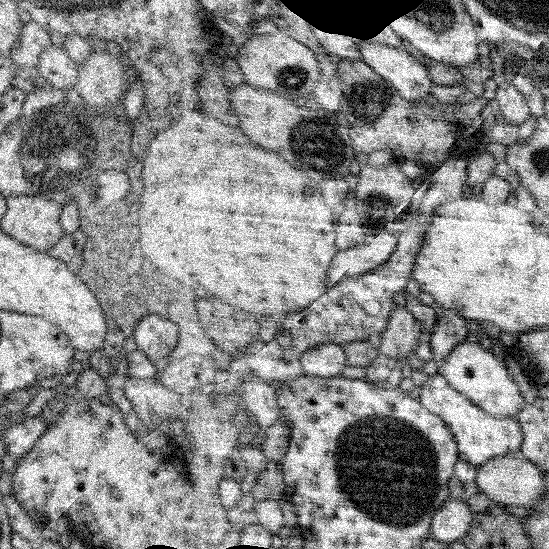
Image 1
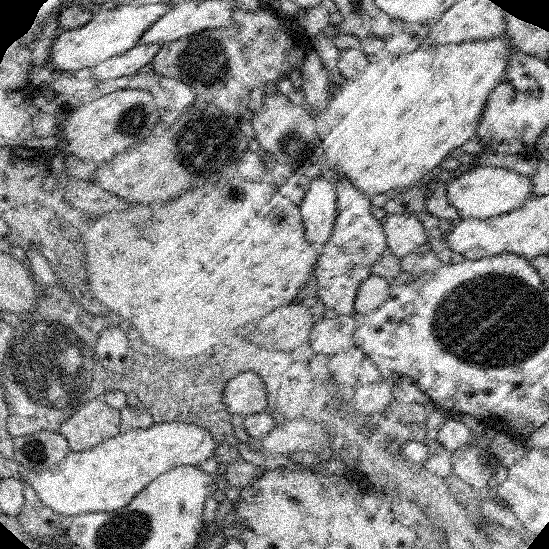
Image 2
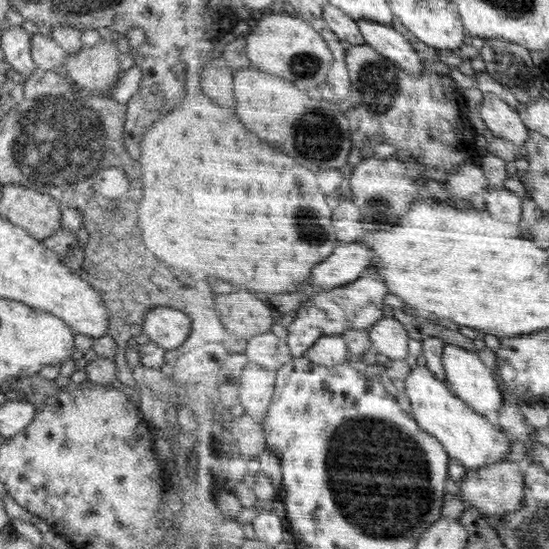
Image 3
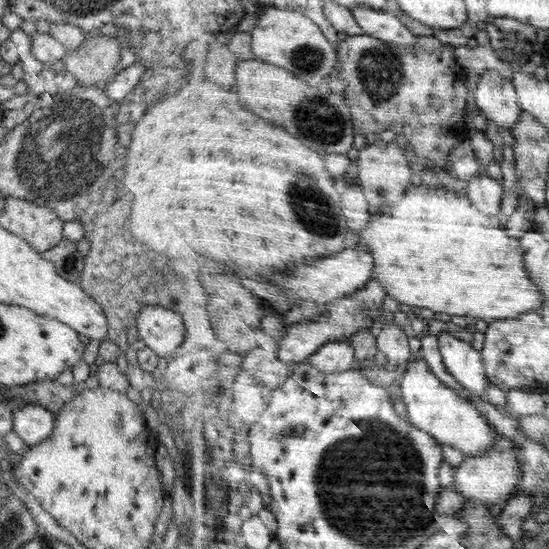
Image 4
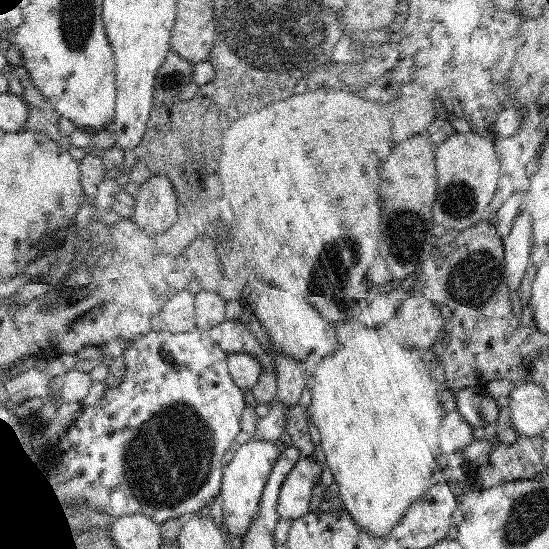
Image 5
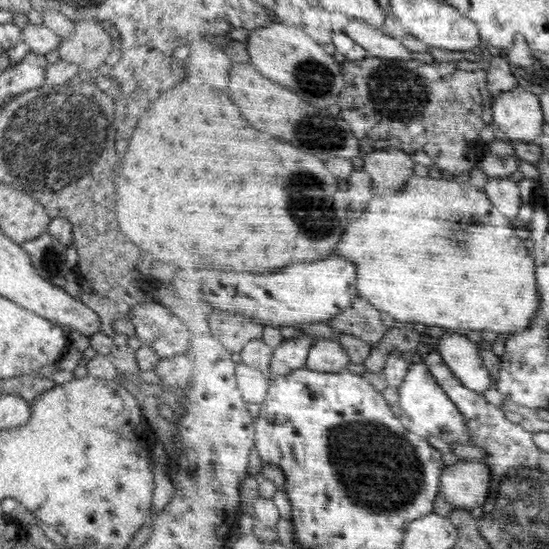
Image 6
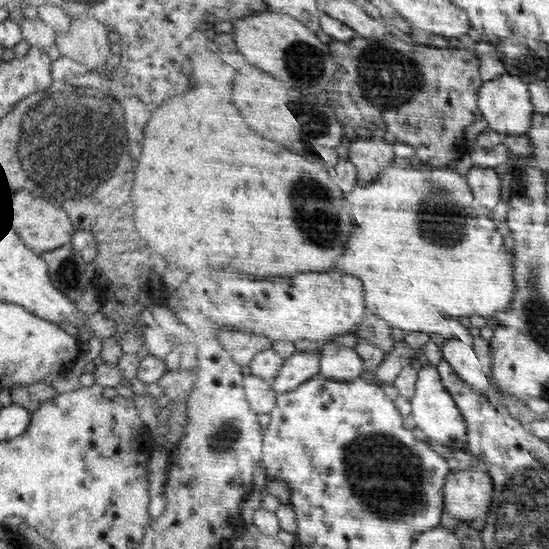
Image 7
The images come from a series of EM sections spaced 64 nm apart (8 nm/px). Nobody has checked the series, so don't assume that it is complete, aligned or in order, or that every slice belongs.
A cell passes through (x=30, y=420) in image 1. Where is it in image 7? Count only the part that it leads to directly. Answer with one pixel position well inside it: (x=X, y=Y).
(x=13, y=420)

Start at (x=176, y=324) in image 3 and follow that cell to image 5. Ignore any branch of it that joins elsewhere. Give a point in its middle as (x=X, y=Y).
(x=155, y=207)

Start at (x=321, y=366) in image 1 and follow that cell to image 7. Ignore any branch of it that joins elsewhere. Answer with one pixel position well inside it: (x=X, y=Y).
(x=341, y=363)

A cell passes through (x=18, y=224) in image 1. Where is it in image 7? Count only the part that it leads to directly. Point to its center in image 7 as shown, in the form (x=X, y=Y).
(x=42, y=225)

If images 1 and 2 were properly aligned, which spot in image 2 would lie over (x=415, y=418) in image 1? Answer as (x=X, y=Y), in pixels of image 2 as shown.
(x=475, y=271)

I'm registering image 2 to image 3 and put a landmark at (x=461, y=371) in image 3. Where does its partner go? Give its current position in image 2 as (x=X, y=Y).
(x=474, y=193)

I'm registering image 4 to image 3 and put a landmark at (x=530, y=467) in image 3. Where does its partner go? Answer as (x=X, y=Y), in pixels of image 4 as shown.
(x=531, y=455)

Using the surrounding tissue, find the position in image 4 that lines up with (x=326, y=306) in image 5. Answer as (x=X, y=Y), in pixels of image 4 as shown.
(x=322, y=244)

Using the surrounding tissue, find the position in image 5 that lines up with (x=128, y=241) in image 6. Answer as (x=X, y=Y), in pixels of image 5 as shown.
(x=223, y=136)

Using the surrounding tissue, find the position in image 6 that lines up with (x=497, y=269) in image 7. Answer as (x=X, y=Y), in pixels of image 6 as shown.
(x=514, y=280)

